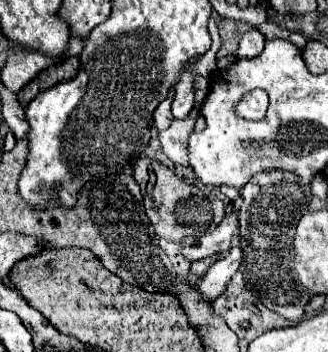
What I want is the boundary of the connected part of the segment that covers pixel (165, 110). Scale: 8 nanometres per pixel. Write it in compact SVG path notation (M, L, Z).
M173 90L169 92L169 96L165 98L165 102L161 102L161 106L155 108L153 112L153 120L155 120L155 128L157 130L165 130L169 124L171 124L171 102L173 102Z

